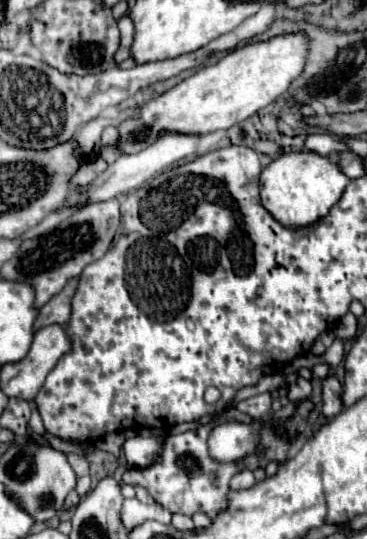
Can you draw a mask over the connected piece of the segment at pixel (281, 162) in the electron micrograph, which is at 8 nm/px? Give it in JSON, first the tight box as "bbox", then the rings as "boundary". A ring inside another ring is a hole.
{"bbox":[260,152,350,228],"boundary":[[[288,152],[272,160],[260,178],[262,206],[284,226],[300,228],[324,218],[330,208],[342,198],[350,178],[328,156],[316,152]]]}

